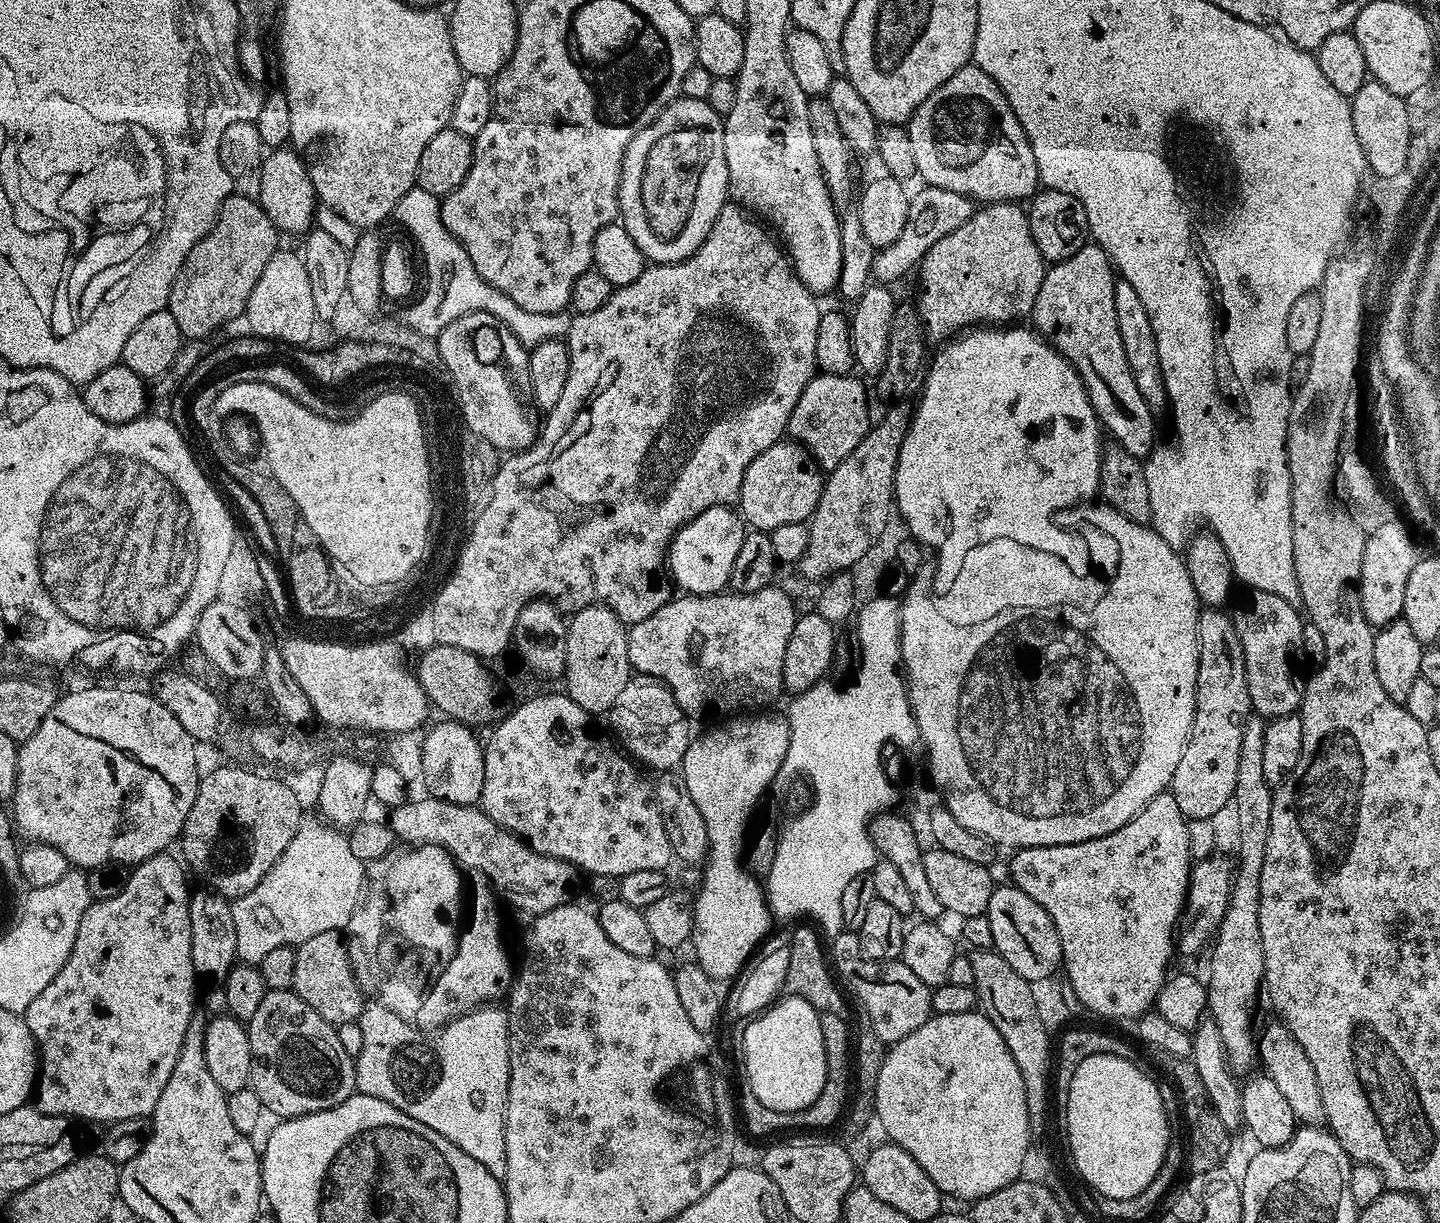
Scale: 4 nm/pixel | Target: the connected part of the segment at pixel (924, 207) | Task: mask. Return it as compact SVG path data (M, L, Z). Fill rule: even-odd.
M931 186L921 187L921 192L911 197L908 205L908 217L906 226L902 228L902 234L890 242L890 246L879 249L874 258L872 267L873 277L879 283L889 286L895 285L895 280L900 280L908 271L915 269L924 255L946 234L954 234L962 222L966 222L972 217L974 211L974 201L971 196L963 196L954 190L942 190Z

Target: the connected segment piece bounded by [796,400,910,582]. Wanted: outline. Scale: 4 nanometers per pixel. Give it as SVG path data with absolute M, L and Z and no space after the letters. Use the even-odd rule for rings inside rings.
M893 401L882 414L881 418L869 429L869 432L839 463L839 466L829 471L824 483L824 490L820 495L815 514L809 521L810 543L805 554L796 565L799 575L807 581L818 582L828 575L831 570L848 570L871 548L884 532L886 520L894 508L895 477L897 459L902 453L901 446L905 440L907 423L910 419L907 401Z

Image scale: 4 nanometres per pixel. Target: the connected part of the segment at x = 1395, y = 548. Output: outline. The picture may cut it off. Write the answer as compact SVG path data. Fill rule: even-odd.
M1388 520L1367 533L1362 556L1360 575L1360 601L1369 624L1383 626L1393 624L1404 615L1406 582L1418 559L1416 544L1408 528L1400 520Z

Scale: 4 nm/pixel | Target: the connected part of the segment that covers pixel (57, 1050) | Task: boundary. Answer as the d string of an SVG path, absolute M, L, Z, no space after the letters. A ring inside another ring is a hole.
M169 854L152 855L129 871L126 886L122 886L122 894L114 898L106 898L89 904L82 922L78 926L78 934L74 938L74 946L70 958L58 970L54 982L30 1002L30 1006L22 1014L30 1034L36 1040L38 1049L38 1083L34 1088L34 1104L47 1116L71 1116L77 1121L97 1120L101 1126L116 1124L119 1120L151 1117L158 1106L158 1098L162 1098L162 1090L166 1090L166 1082L170 1082L170 1074L174 1074L174 1066L178 1062L178 1054L182 1054L182 1042L186 1038L186 1030L190 1026L190 1018L194 1015L192 1008L196 1004L196 980L198 973L192 961L190 950L190 887L184 877L186 868L179 859Z

